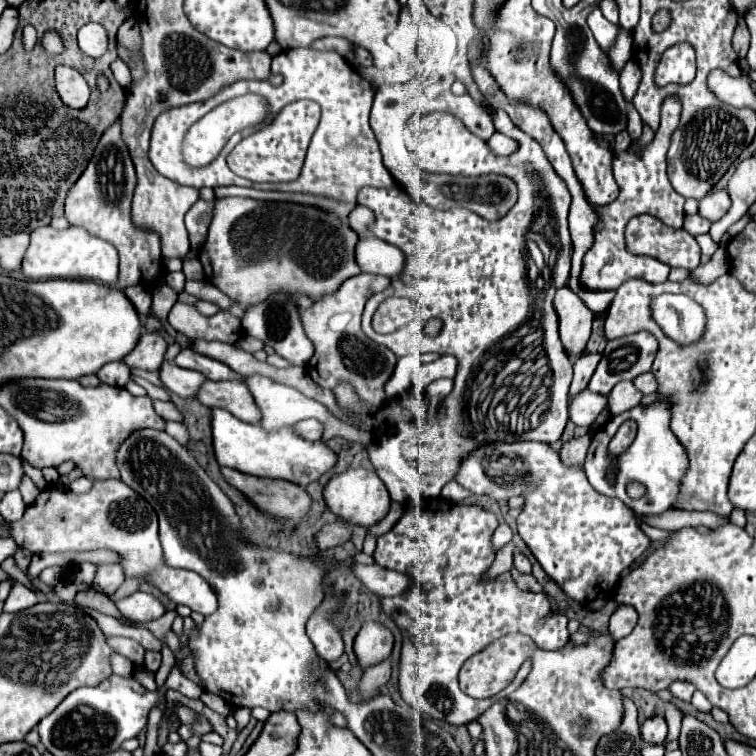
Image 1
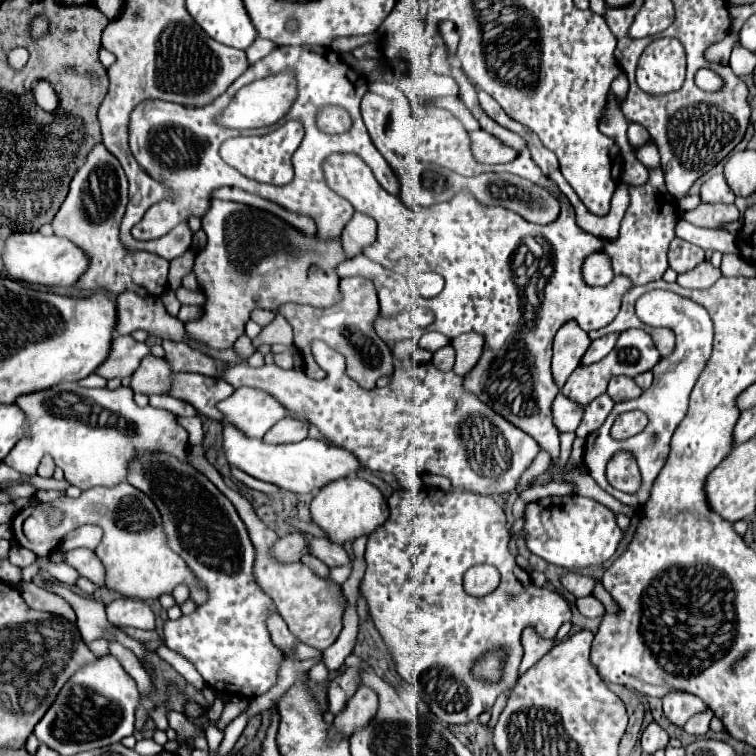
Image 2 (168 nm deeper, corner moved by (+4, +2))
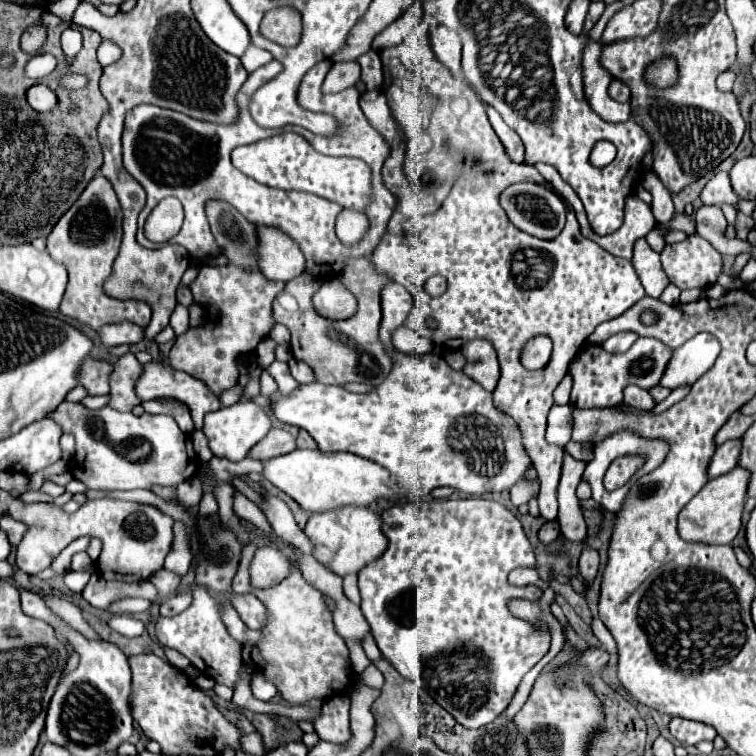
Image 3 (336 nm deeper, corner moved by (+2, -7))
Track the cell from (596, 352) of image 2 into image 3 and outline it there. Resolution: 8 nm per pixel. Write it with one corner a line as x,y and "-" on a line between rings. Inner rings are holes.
619,332
619,334
613,334
611,338
607,338
603,342
603,348
609,350
609,352
625,352
629,350
629,346
637,340
639,336
635,336
635,332

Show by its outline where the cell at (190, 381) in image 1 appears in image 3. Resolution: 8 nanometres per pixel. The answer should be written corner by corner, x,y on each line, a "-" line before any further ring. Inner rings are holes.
127,352
121,358
113,362
111,378
109,378
109,402
107,406
121,410
121,412
131,412
133,406
141,404
139,398
135,398
135,382
141,374
141,364
137,358

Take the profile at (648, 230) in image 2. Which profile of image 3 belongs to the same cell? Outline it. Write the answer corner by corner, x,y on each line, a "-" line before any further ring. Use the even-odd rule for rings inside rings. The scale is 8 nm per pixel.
641,238
639,242
635,242
635,250
633,250
633,266
641,278
641,284
647,292
647,296
651,298
659,298
661,292
665,290
665,286
669,284
669,278
665,276
663,268
661,268
661,260
659,254
653,252
649,248
649,244

